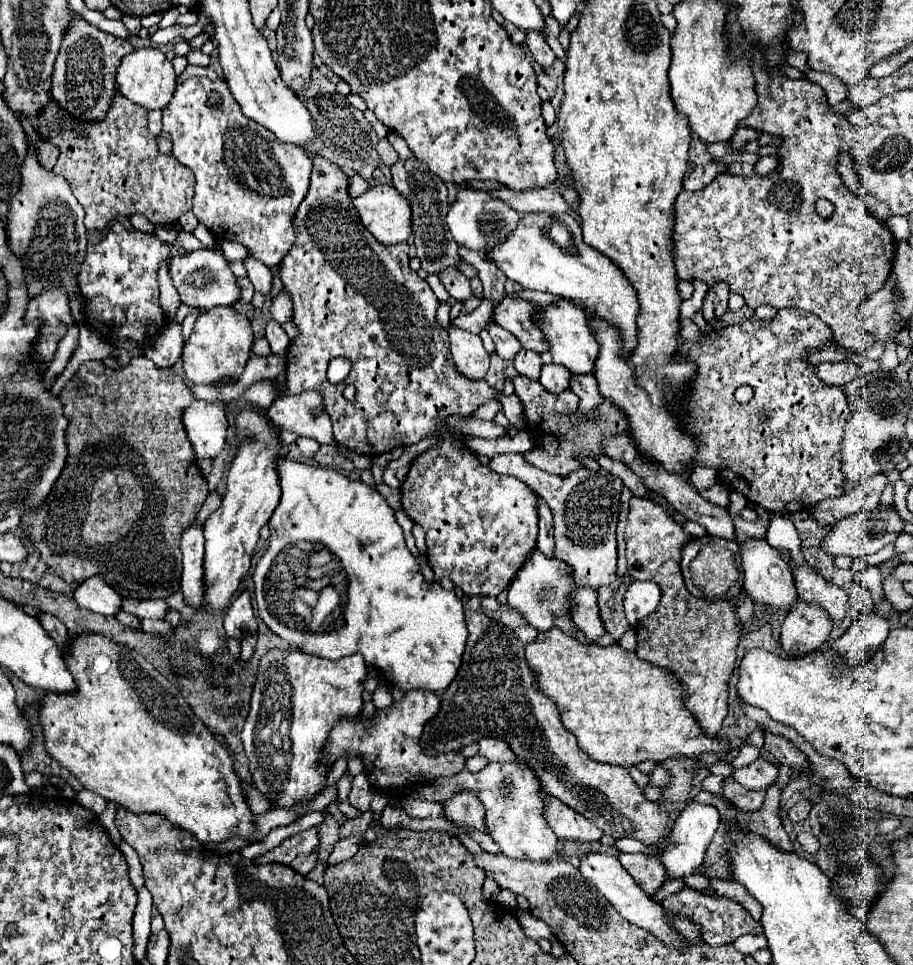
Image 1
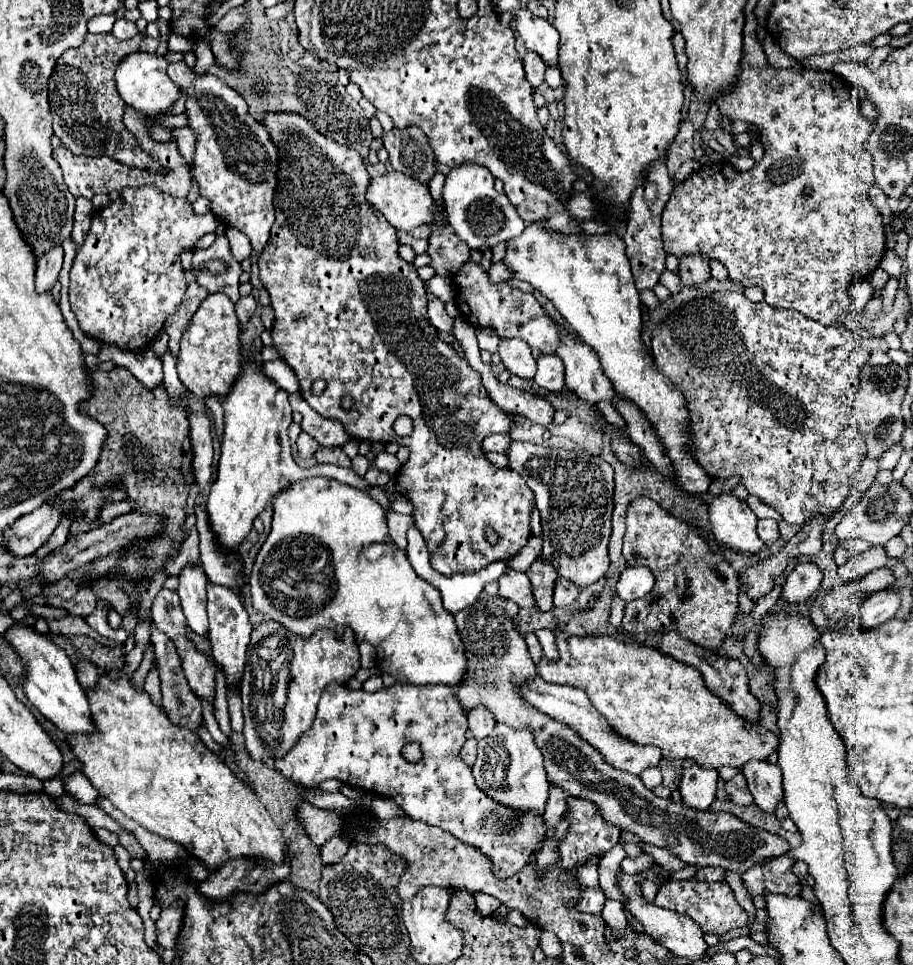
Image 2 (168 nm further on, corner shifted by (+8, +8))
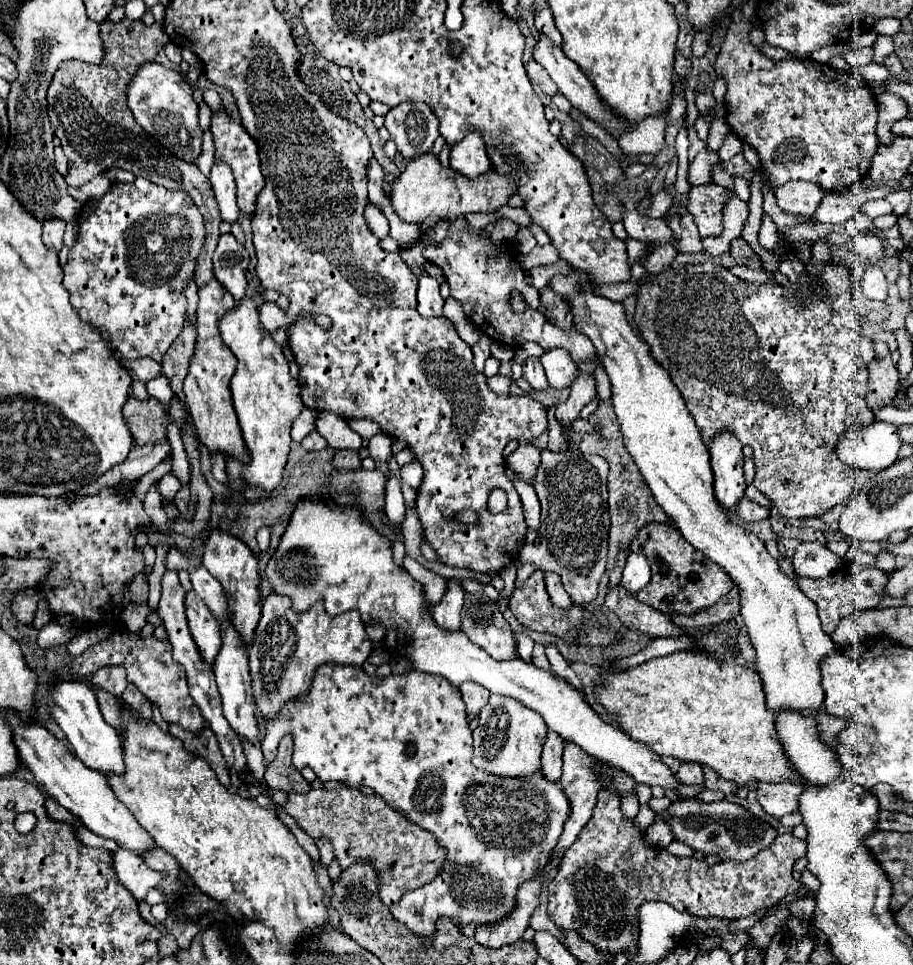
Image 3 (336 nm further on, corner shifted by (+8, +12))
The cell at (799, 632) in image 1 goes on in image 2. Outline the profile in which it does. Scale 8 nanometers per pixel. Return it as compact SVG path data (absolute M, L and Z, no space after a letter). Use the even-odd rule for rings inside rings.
M799 562L787 576L783 586L783 598L787 602L805 602L813 596L823 580L823 570L815 562Z

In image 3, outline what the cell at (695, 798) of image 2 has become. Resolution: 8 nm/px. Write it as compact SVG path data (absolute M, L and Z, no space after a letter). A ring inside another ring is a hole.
M683 762L679 766L679 770L677 770L675 776L679 776L679 782L681 784L687 784L687 786L693 786L693 784L701 786L705 782L703 768L699 764L695 764L695 762Z

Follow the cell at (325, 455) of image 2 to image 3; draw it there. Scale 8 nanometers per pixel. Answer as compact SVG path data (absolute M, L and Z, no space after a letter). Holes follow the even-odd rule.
M335 450L333 466L337 470L357 470L361 468L361 460L355 450Z

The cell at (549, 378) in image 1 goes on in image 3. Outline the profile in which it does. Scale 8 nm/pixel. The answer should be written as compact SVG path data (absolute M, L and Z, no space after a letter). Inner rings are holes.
M547 350L541 356L541 364L545 368L547 380L551 388L569 388L577 374L577 364L571 360L571 356L565 350Z

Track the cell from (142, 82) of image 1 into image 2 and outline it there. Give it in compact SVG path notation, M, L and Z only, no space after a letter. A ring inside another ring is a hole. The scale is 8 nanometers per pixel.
M135 52L129 54L129 58L123 58L123 62L119 64L119 70L115 72L115 80L117 80L117 90L123 98L123 102L131 108L135 108L139 114L143 114L149 120L149 134L155 142L173 142L173 126L161 126L159 118L163 114L167 114L167 110L177 102L179 98L179 88L171 82L171 78L167 76L167 58L159 56L159 54L145 54L145 52Z

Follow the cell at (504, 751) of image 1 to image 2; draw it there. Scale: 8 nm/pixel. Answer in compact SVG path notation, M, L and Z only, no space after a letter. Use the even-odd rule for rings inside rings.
M483 704L467 710L467 718L469 718L469 730L471 730L471 734L473 734L477 740L485 738L485 736L493 730L493 726L495 726L493 714L491 714Z

